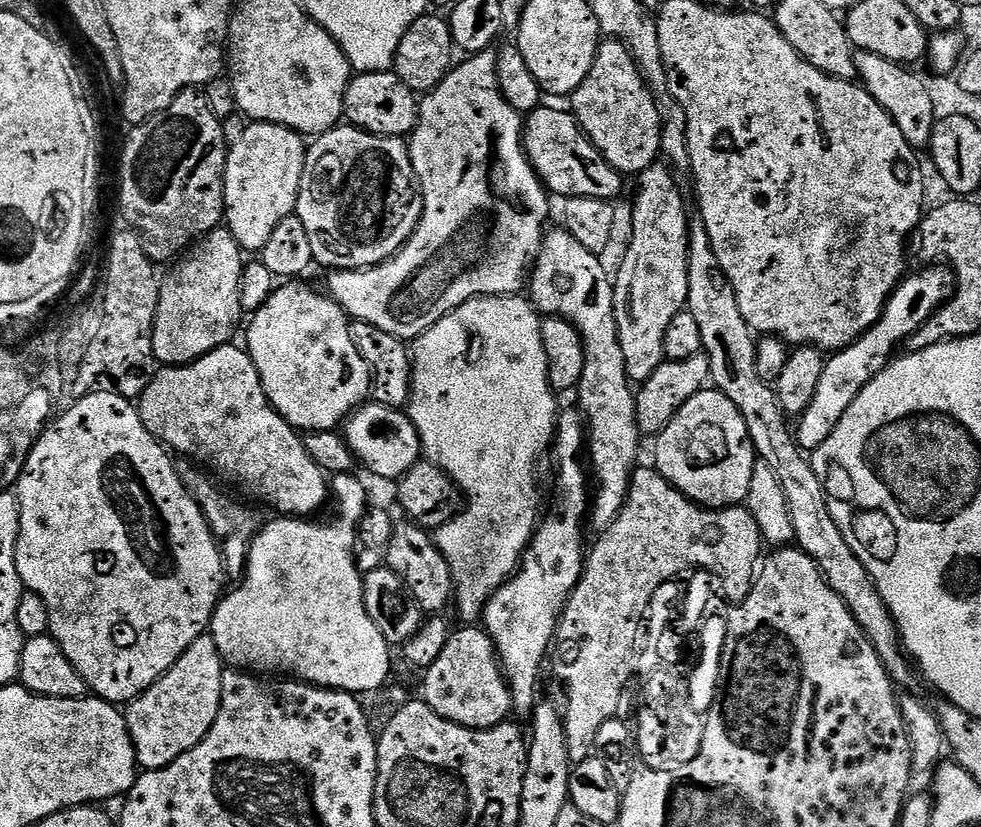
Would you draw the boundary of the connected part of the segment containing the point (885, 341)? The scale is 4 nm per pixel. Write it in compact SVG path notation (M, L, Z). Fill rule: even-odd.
M932 264L927 268L929 269L918 273L913 279L911 276L905 277L888 300L884 313L875 326L825 361L814 401L810 402L810 406L799 417L798 426L796 425L797 444L804 451L813 452L830 438L842 415L850 408L850 403L893 359L894 348L898 344L903 345L955 296L955 271L944 264Z

